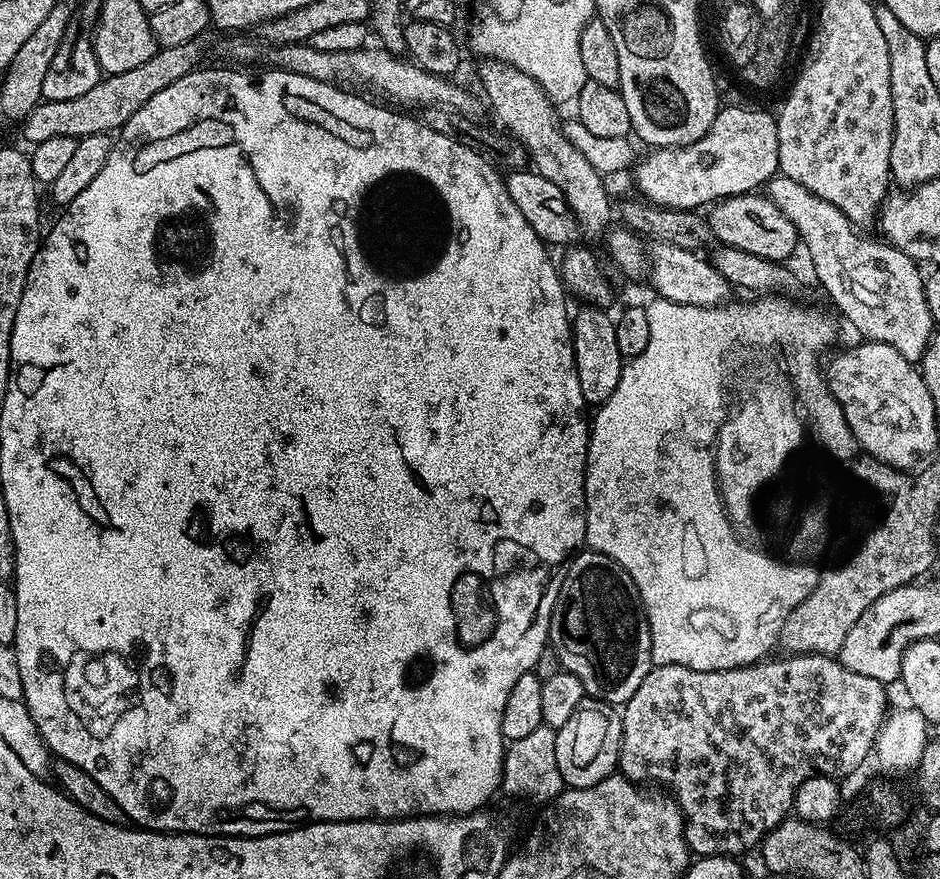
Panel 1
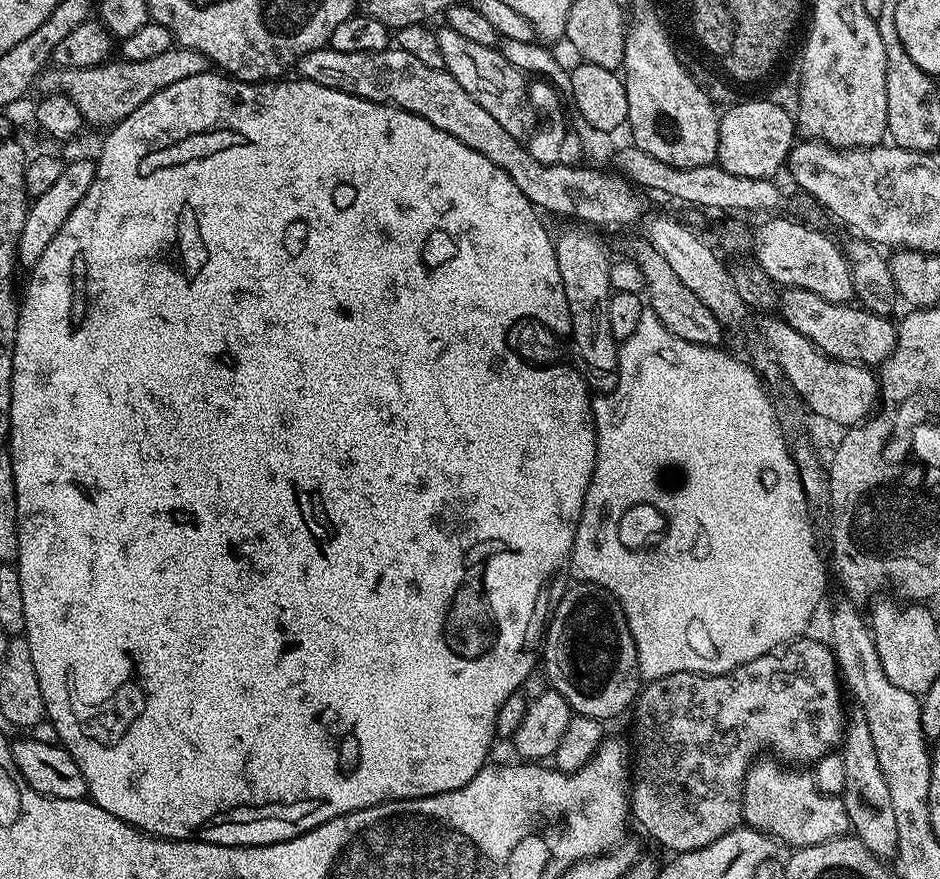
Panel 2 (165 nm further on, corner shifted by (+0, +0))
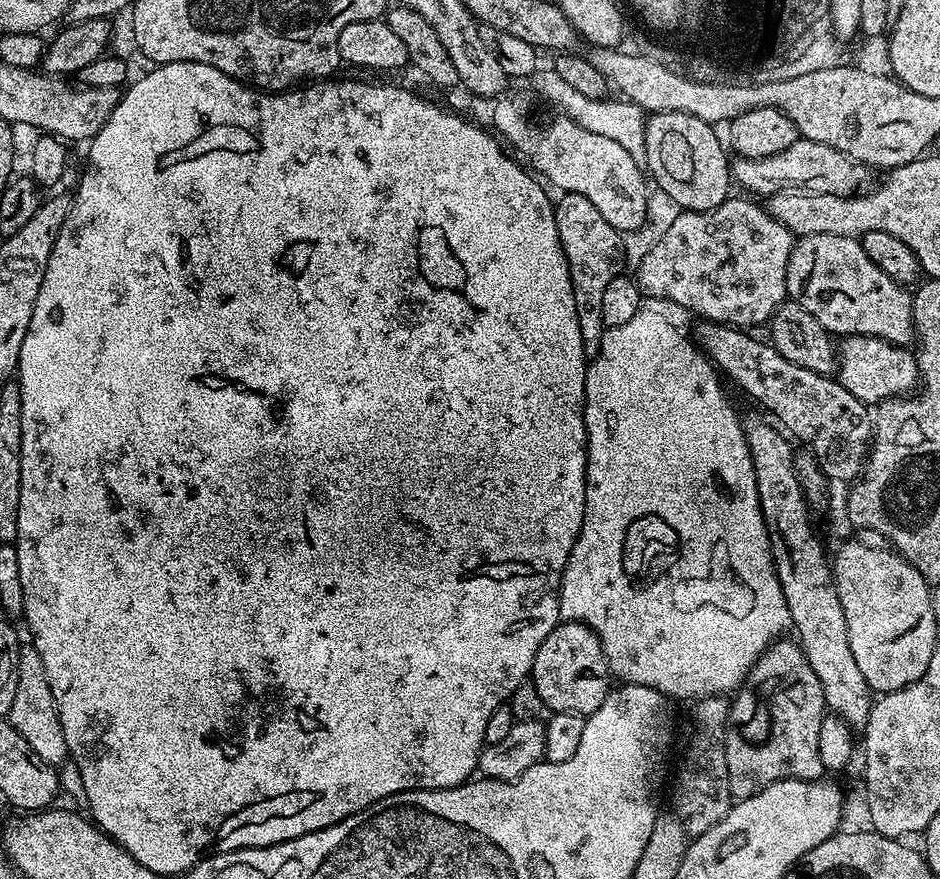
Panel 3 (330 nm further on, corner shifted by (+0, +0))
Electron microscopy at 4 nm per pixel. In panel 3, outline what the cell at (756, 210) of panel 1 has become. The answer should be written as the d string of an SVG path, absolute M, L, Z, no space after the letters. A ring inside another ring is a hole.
M838 234L801 236L792 245L786 268L787 299L810 310L833 337L880 336L891 344L913 343L912 292L882 274L866 254L859 239Z

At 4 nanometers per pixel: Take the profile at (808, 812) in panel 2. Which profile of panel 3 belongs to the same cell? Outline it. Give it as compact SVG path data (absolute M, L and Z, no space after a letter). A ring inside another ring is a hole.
M788 639L777 640L760 655L742 687L730 700L724 729L724 757L730 790L736 800L750 798L774 780L818 780L826 772L818 754L818 730L822 730L826 715L822 682L818 682L818 674L810 670L810 662L806 662L806 654L799 643Z

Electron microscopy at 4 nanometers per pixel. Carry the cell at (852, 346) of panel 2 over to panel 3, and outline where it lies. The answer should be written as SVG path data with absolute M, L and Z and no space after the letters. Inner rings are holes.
M846 336L838 344L838 379L863 404L875 406L895 396L908 396L920 383L920 371L911 347L891 344L880 336Z

